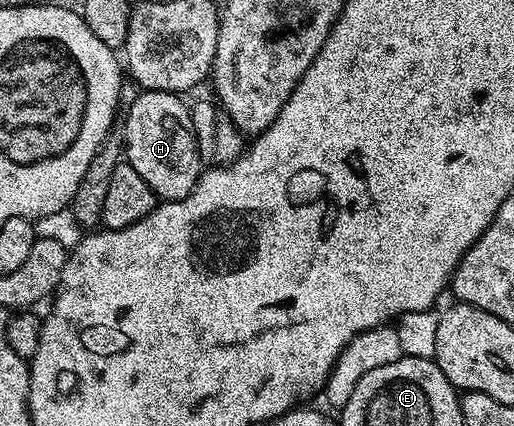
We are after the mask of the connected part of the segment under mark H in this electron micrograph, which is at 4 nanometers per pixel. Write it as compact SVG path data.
M142 91L127 106L125 116L124 159L139 173L143 182L151 186L158 201L182 200L191 194L201 176L203 163L197 153L197 136L193 133L193 120L182 97L175 92Z

